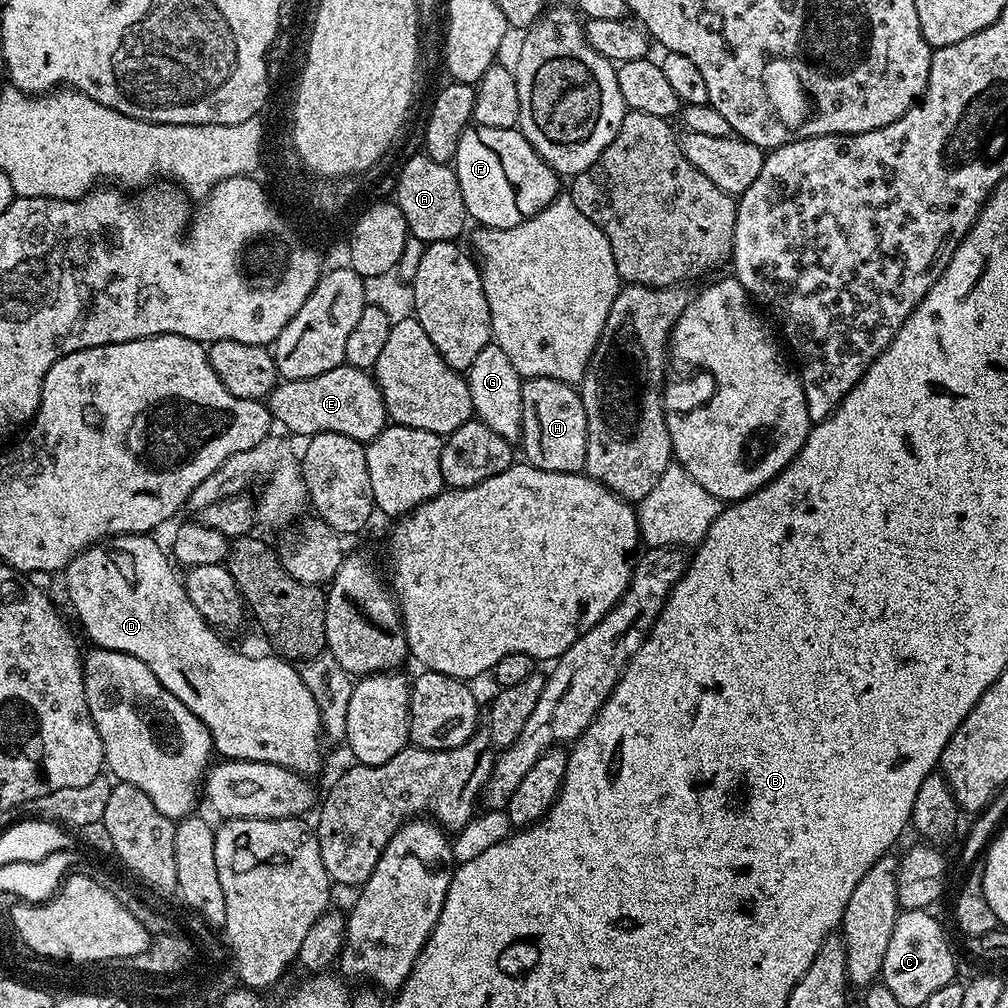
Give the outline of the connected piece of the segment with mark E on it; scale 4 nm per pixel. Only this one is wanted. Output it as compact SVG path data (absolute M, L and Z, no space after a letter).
M346 363L314 378L281 379L266 397L266 403L273 421L279 427L281 424L285 433L293 432L288 433L293 437L307 438L333 432L367 442L374 439L389 423L388 411L375 379L365 369L352 368Z

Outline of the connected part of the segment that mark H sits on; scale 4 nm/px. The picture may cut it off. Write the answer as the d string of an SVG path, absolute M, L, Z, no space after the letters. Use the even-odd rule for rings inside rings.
M533 376L522 383L523 459L547 472L584 472L586 462L586 410L579 391L571 384L554 378Z

